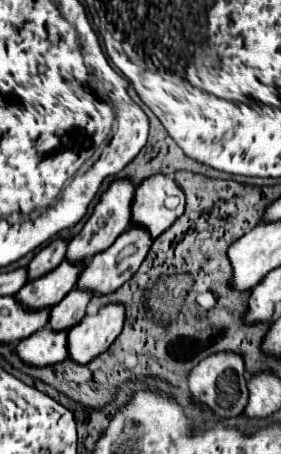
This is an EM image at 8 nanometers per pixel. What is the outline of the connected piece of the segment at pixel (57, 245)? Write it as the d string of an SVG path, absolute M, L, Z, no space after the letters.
M56 239L52 241L50 245L46 245L40 253L34 255L34 259L28 263L28 269L26 269L26 281L34 281L42 275L46 275L48 271L56 269L64 259L62 259L62 253L66 253L66 243L68 241L62 241L62 239Z

